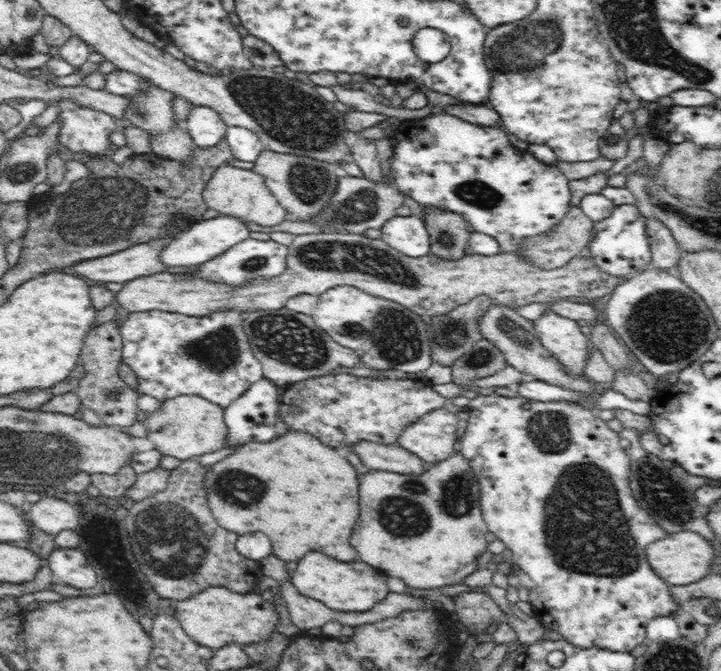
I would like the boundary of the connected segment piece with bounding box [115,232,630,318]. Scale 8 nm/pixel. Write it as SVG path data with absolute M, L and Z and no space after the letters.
M352 233L300 234L293 237L288 249L286 270L274 278L254 278L244 284L226 284L184 272L156 273L154 276L135 278L134 281L124 283L122 290L115 293L115 304L121 313L161 311L204 318L216 313L230 313L231 311L246 314L256 312L256 310L278 310L283 308L288 300L298 295L306 294L317 298L320 294L333 288L352 286L372 297L400 304L420 316L446 318L450 310L467 304L481 295L488 296L492 305L508 306L512 309L530 304L544 306L550 304L550 300L554 302L556 299L562 300L572 298L572 296L589 300L600 299L600 296L596 296L596 294L611 295L614 287L626 281L626 278L630 278L627 275L610 276L596 265L594 259L580 255L575 256L568 264L553 267L552 270L536 266L526 255L514 252L499 252L494 256L482 256L476 253L464 254L460 259L444 259L431 252L423 257L406 257L400 251L388 246L381 238L372 239L365 235Z

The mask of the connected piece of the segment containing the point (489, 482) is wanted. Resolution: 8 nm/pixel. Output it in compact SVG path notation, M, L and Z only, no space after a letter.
M477 395L470 399L466 410L469 412L466 432L460 439L460 453L471 463L471 469L479 481L479 501L487 529L502 540L512 551L512 565L520 584L529 590L529 602L535 610L537 619L544 628L560 632L564 640L577 648L600 648L630 653L632 648L646 642L646 624L658 615L670 616L680 608L670 585L652 569L647 559L647 549L656 541L663 540L668 532L659 525L647 512L636 506L637 500L630 488L631 457L620 447L620 435L608 428L607 422L596 416L594 410L568 401L533 401L522 397L500 395Z

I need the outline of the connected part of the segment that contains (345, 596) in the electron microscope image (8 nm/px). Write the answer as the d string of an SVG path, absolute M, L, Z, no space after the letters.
M308 552L291 575L292 584L304 597L324 602L328 608L340 612L366 612L382 602L390 592L388 576L364 562L338 562L320 552Z

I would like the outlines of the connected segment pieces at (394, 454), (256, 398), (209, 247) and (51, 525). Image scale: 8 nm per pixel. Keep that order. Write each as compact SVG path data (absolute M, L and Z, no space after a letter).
M360 439L352 444L367 470L385 470L398 474L420 474L425 470L426 462L400 448L398 444L368 442Z
M262 377L248 387L240 398L237 398L224 409L224 423L228 426L230 441L226 448L246 444L252 441L268 442L277 437L276 414L278 414L278 396L277 385L268 378Z
M220 215L211 219L201 219L193 222L189 229L182 231L175 240L168 244L166 250L162 252L162 261L172 266L190 268L192 265L199 265L215 256L226 252L231 246L246 240L250 230L246 227L246 222L234 216Z
M49 493L38 502L31 504L31 509L25 516L40 530L48 535L56 535L62 530L76 530L78 512L72 502L64 501Z

